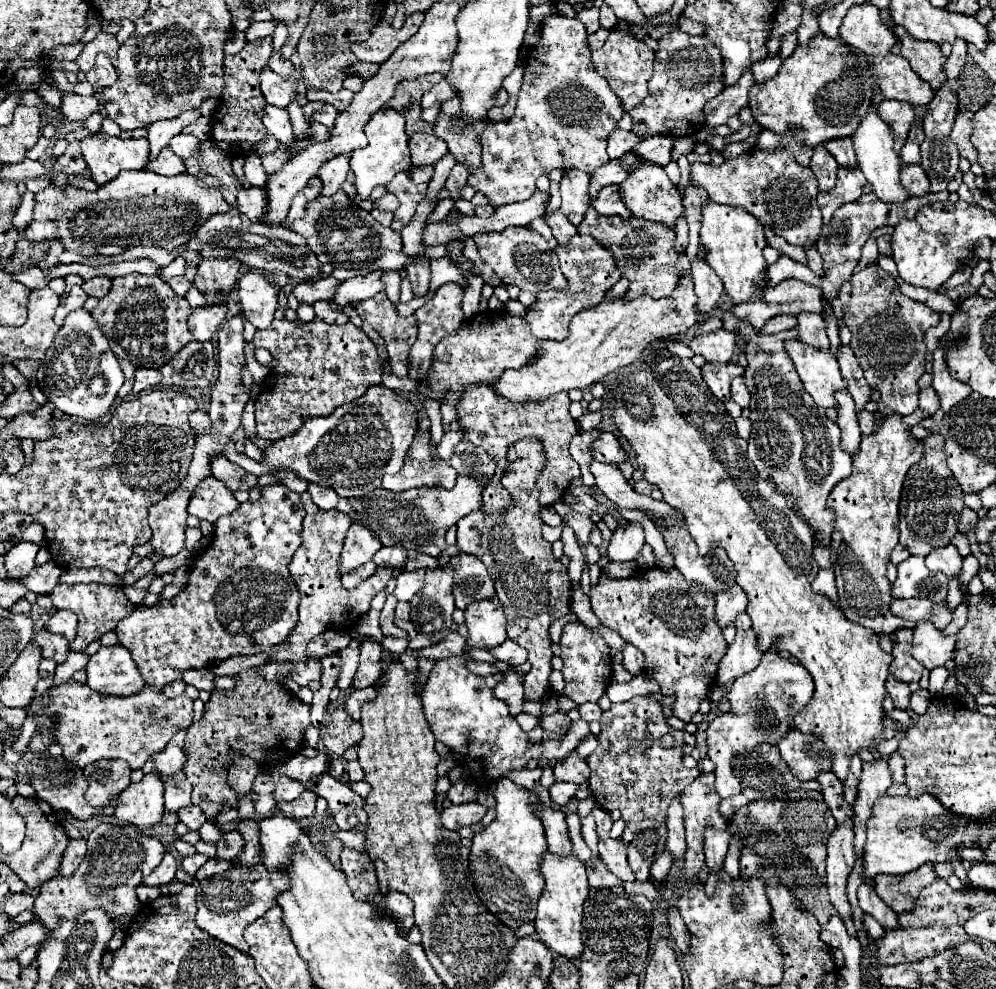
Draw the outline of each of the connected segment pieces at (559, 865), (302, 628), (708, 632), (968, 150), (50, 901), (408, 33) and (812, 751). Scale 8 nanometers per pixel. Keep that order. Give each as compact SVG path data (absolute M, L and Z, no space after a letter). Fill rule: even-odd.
M546 853L542 859L542 875L546 879L544 891L538 899L538 913L536 913L536 933L540 941L554 953L564 955L568 959L578 959L584 951L582 945L582 909L588 897L588 879L584 865L574 857L560 857Z
M308 491L302 493L302 505L306 509L306 517L304 517L304 529L302 529L302 545L296 549L288 571L300 591L300 607L298 607L298 623L292 629L292 633L288 635L288 645L284 649L278 649L270 659L272 661L284 661L292 665L290 671L290 679L294 679L300 687L306 687L308 683L319 680L322 666L318 659L312 659L312 655L308 655L308 643L312 639L316 639L320 633L324 631L352 631L360 617L370 609L370 601L376 593L380 593L388 579L392 577L392 567L390 565L380 565L376 567L374 575L368 577L366 581L362 581L358 587L344 589L342 587L342 573L340 573L340 551L342 551L342 543L344 543L344 535L348 531L348 527L352 525L352 519L336 509L332 511L322 511L314 505L312 497L308 495Z
M650 567L642 573L636 573L625 579L613 579L601 575L596 587L590 589L590 599L592 599L592 609L600 619L600 623L614 629L622 639L626 639L630 645L634 645L644 653L646 657L644 671L660 683L664 695L674 697L672 713L684 723L688 723L692 715L698 711L700 703L706 699L710 685L714 685L718 661L726 651L726 641L722 637L722 631L714 615L714 593L708 591L706 595L706 589L702 585L688 583L676 567L670 571L662 571L660 567Z
M970 111L958 113L958 117L956 117L956 121L954 121L954 129L952 129L952 141L958 145L960 157L966 157L970 163L974 163L976 157L978 157L978 151L976 151L974 145L970 143L972 131L974 131L972 113L970 113Z
M100 823L88 835L88 847L90 853L84 857L84 863L80 863L70 879L54 878L40 887L33 912L46 929L56 927L62 917L70 919L72 915L76 915L76 911L86 911L88 907L104 907L112 917L136 915L142 907L136 897L136 887L142 883L142 877L150 875L154 867L160 865L166 853L164 845L158 839L136 829L132 823ZM106 843L110 845L110 849L104 847Z
M416 11L410 15L410 19L404 23L402 29L394 29L392 25L386 25L384 21L380 25L376 25L376 29L372 31L370 39L364 43L354 43L352 51L360 61L370 61L370 63L384 63L392 51L396 51L396 47L404 41L408 41L418 27L422 25L424 13Z
M790 729L786 737L778 739L778 749L800 783L816 781L822 771L832 769L834 755L818 735L806 735L800 729Z

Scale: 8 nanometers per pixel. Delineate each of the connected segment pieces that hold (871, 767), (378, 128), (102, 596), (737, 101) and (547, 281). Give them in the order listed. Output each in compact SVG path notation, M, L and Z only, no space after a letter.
M874 759L870 763L862 763L862 775L858 783L858 797L854 801L854 849L860 855L860 847L864 847L866 831L864 823L868 815L872 815L872 805L878 797L884 797L886 789L892 785L892 775L888 769L888 763L884 759Z
M378 109L368 125L364 127L366 137L368 137L368 147L364 149L356 149L350 153L350 169L356 175L356 189L358 189L358 197L360 199L368 199L370 191L378 185L388 185L396 173L400 171L408 171L408 167L412 167L410 161L410 149L408 149L408 135L404 129L404 117L394 111L394 109Z
M58 583L52 589L50 599L52 599L56 609L68 609L68 611L74 611L78 615L78 635L68 645L70 651L84 651L86 645L100 639L104 633L114 631L118 621L122 621L124 617L128 617L134 611L134 605L126 599L126 595L124 595L124 591L120 587L102 585L102 583L88 583L88 585Z
M746 69L742 79L736 85L726 87L716 99L708 101L704 107L706 127L724 125L730 115L736 115L742 107L746 107L748 105L748 91L752 85L754 85L752 69Z
M508 227L500 233L480 233L474 237L474 241L478 245L482 261L490 263L494 273L506 285L516 285L520 289L528 289L534 293L546 289L562 291L568 287L568 281L560 271L560 263L554 251L548 247L546 239L530 227Z

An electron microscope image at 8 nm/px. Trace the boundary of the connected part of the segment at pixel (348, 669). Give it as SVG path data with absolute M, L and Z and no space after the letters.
M356 639L350 641L350 645L342 651L342 669L340 669L340 679L338 679L338 689L346 691L352 683L352 675L356 671L356 663L358 663L358 653L360 653L360 645Z

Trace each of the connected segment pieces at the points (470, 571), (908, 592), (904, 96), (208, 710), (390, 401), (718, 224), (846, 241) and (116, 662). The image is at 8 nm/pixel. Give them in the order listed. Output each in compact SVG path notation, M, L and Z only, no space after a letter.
M456 555L448 561L454 571L454 601L458 609L466 609L470 603L492 599L494 583L480 559L476 555Z
M908 557L898 565L898 579L892 585L892 595L910 599L922 597L940 603L946 599L948 593L948 579L946 575L928 571L924 565L924 557Z
M888 53L884 57L874 57L874 71L878 75L880 91L886 99L906 101L916 107L924 107L934 99L930 83L920 79L902 55Z
M254 667L246 669L246 671L240 671L234 677L236 677L236 687L232 691L220 691L218 689L218 691L210 693L210 701L204 705L204 717L200 721L194 721L188 727L186 745L184 745L186 763L184 763L182 771L184 771L184 775L188 777L188 781L192 785L192 803L198 805L208 819L214 819L224 803L232 805L232 807L238 805L238 795L226 783L226 775L228 775L226 767L228 767L230 757L232 757L234 751L242 751L244 755L256 759L264 771L272 773L274 783L276 783L276 791L274 791L276 801L292 801L304 791L304 785L294 783L292 779L288 779L278 769L278 763L282 759L292 757L298 751L298 747L302 745L304 729L306 729L306 725L310 725L310 705L306 705L296 695L292 695L280 681L266 681Z
M372 385L360 399L336 407L336 411L326 417L312 417L304 421L304 425L294 435L276 441L268 451L264 451L264 463L270 467L288 467L306 481L334 489L340 497L360 499L378 489L386 473L400 471L408 447L414 439L416 427L418 427L418 409L412 401L404 399L400 393L384 385Z
M706 201L702 205L702 227L700 241L708 249L706 263L716 271L716 275L724 281L724 291L734 301L746 301L752 295L760 295L762 289L756 287L764 279L766 261L762 257L762 249L768 245L764 237L762 223L748 215L746 211L718 205L714 201Z
M866 193L866 195L860 195L860 199L852 203L844 203L840 209L836 209L836 213L832 215L832 221L822 227L820 243L816 243L816 249L824 259L826 277L822 277L822 289L826 293L828 303L834 301L842 283L852 277L852 271L858 265L864 243L868 241L874 229L886 225L886 217L888 217L888 205L880 203L872 193Z
M122 645L100 647L86 665L86 685L108 695L128 697L144 687L144 679L130 653Z

